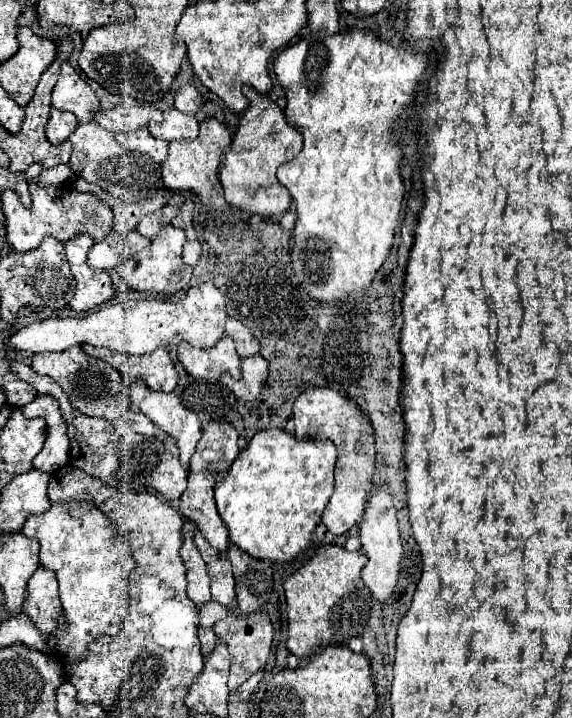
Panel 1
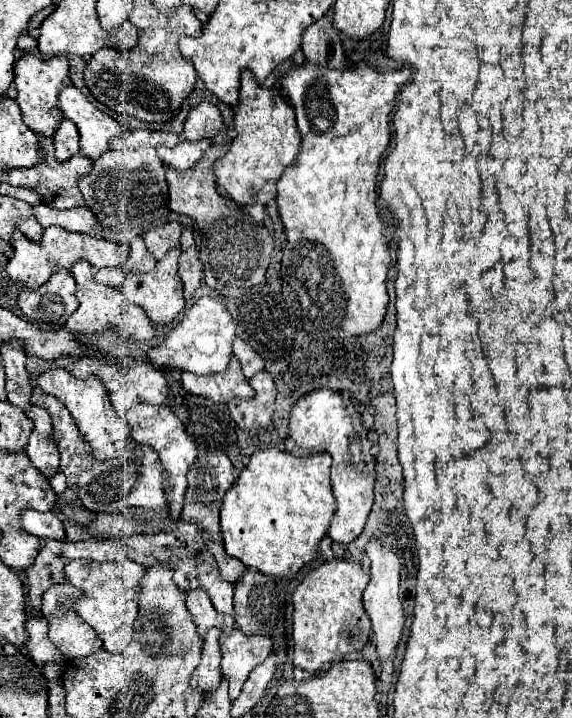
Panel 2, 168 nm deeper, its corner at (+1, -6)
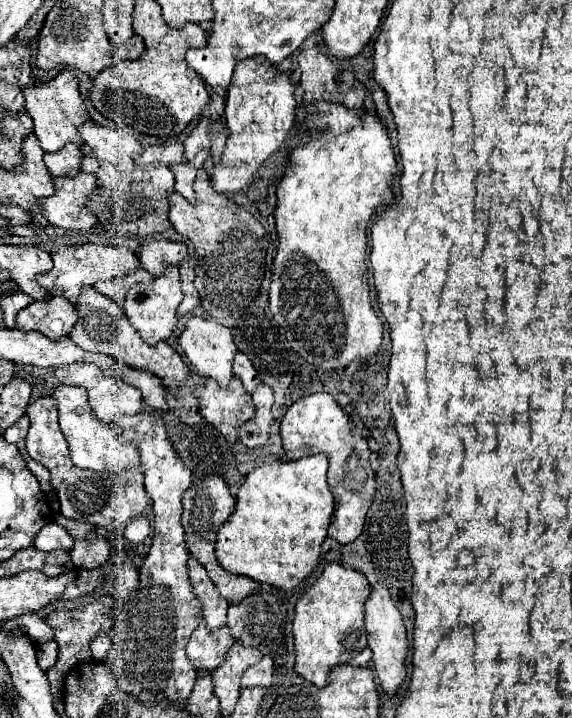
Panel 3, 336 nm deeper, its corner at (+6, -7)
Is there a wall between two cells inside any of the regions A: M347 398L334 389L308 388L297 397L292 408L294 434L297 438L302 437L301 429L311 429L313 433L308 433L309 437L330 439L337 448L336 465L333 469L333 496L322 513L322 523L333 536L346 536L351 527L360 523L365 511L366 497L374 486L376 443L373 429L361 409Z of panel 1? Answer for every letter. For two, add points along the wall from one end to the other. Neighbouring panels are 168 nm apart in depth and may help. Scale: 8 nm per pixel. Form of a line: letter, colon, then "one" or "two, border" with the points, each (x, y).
A: one

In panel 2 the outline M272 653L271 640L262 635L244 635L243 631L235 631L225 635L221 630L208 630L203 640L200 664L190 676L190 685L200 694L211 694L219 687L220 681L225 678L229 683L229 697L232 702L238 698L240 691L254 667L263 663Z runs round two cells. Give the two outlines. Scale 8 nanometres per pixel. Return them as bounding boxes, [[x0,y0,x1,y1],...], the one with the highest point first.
[[189,628,223,694],[219,628,271,702]]

